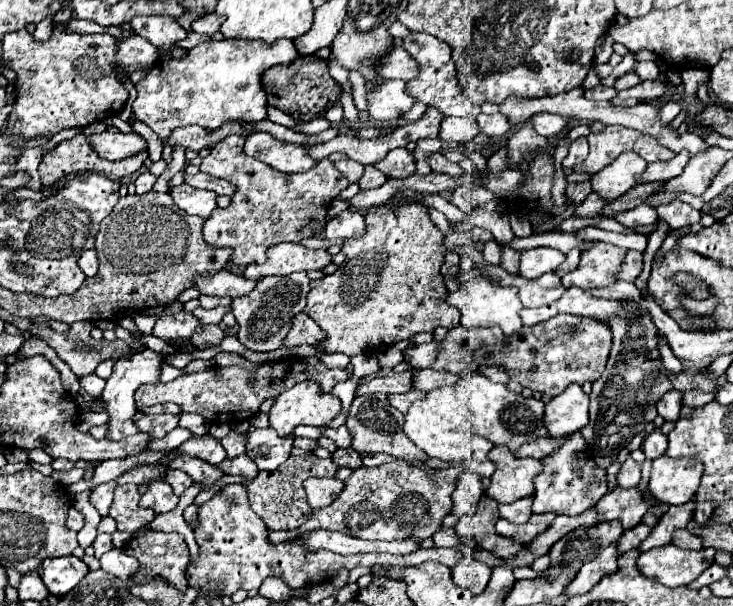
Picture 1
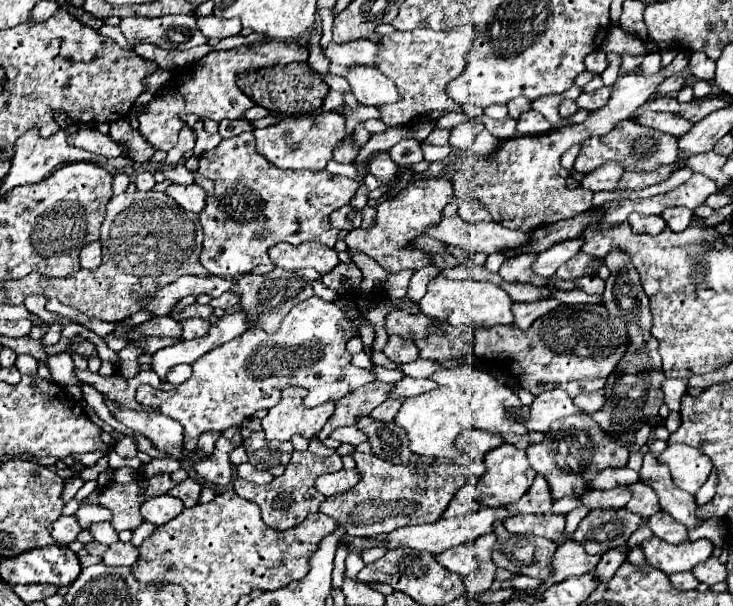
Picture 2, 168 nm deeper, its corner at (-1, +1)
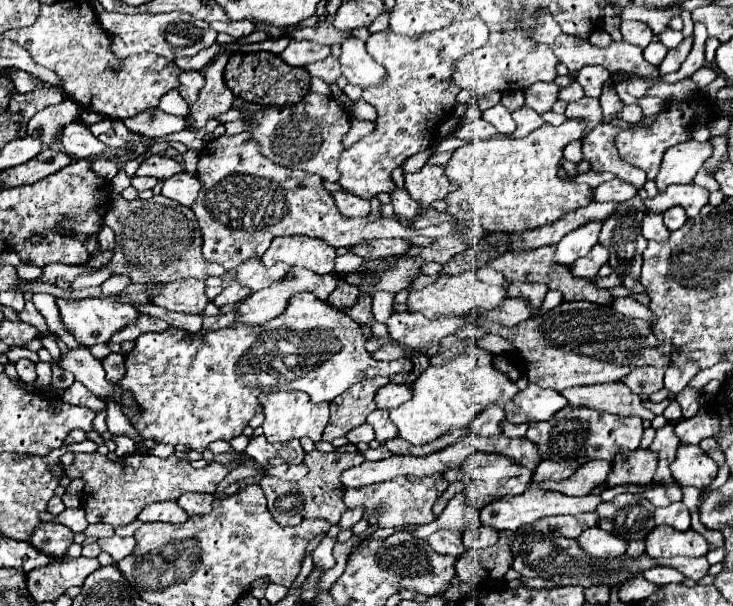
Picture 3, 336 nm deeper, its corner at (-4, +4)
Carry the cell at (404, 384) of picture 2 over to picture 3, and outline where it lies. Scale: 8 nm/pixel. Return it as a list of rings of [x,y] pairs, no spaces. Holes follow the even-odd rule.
[[[388,384],[376,392],[376,406],[392,410],[410,398],[412,398],[412,384]]]

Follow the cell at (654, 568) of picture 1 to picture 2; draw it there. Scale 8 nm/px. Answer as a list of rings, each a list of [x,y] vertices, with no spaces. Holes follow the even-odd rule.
[[[651,537],[641,543],[641,549],[655,569],[671,575],[679,571],[691,571],[697,563],[707,561],[713,551],[713,543],[709,539],[699,539],[671,545],[659,537]]]

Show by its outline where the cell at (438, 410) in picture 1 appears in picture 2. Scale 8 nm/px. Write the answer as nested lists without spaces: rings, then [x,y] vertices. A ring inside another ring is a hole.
[[[463,365],[439,369],[431,375],[431,379],[437,383],[437,389],[407,399],[395,417],[395,423],[407,433],[409,449],[413,453],[427,457],[455,457],[457,449],[453,443],[467,427],[477,427],[491,433],[527,433],[521,421],[513,421],[513,411],[507,413],[507,387],[497,383],[493,375],[471,365]]]

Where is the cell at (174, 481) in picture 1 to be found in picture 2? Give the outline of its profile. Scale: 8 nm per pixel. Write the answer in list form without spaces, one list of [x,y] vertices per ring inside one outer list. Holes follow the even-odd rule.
[[[187,479],[187,481],[179,483],[177,487],[173,487],[169,493],[171,493],[173,497],[181,499],[185,507],[193,507],[193,505],[197,505],[197,503],[199,503],[201,485],[199,485],[197,481],[193,481],[193,479]]]

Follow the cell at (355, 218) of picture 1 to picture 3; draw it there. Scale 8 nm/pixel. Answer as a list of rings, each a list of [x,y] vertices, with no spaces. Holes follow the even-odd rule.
[[[334,192],[332,196],[344,218],[364,218],[370,214],[370,202],[366,198],[348,192]]]

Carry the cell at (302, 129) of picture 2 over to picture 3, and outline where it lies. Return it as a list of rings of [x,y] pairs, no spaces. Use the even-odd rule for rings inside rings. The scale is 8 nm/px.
[[[310,92],[296,106],[272,106],[262,112],[254,112],[248,118],[254,118],[258,122],[258,126],[252,128],[252,136],[260,142],[262,154],[266,154],[266,158],[270,158],[274,164],[298,168],[308,174],[318,174],[322,176],[322,180],[338,182],[336,166],[344,150],[342,136],[348,132],[350,120],[340,110],[334,98]]]

